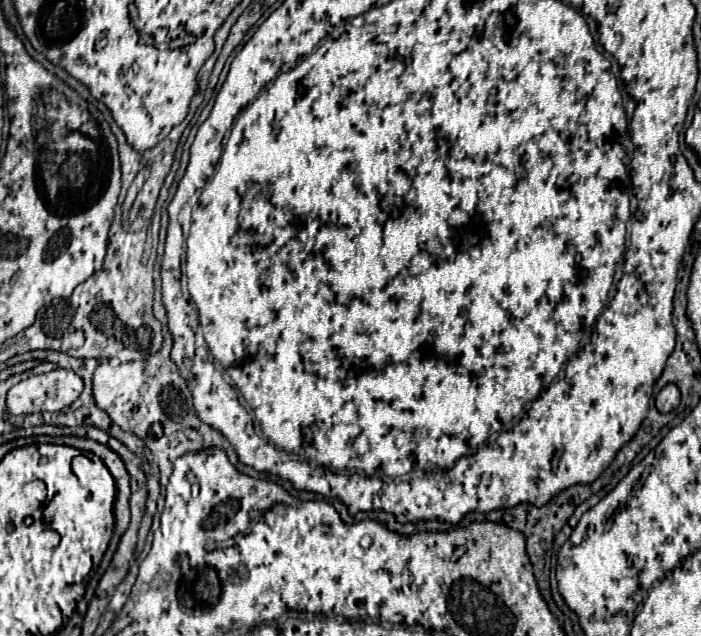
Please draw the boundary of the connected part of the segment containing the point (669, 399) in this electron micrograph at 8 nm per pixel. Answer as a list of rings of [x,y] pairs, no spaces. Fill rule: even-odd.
[[[665,385],[665,387],[661,389],[661,393],[657,395],[657,401],[655,401],[657,411],[659,411],[659,413],[669,413],[669,411],[673,411],[673,409],[679,405],[679,399],[681,399],[679,389],[677,389],[675,385]]]

